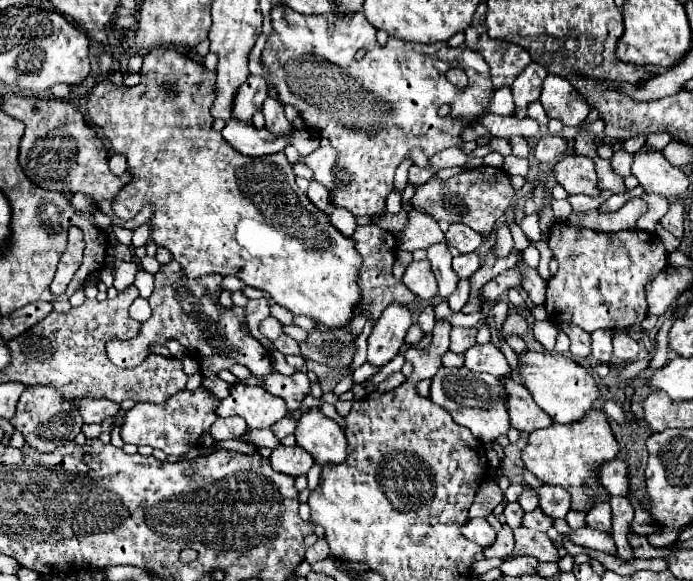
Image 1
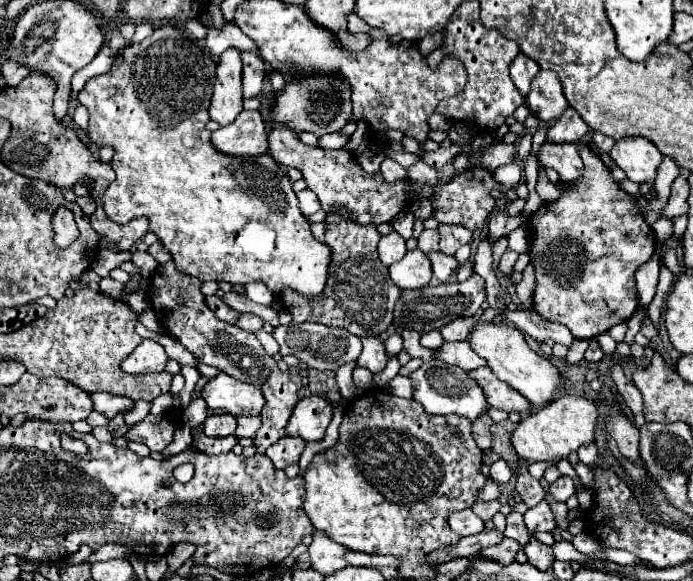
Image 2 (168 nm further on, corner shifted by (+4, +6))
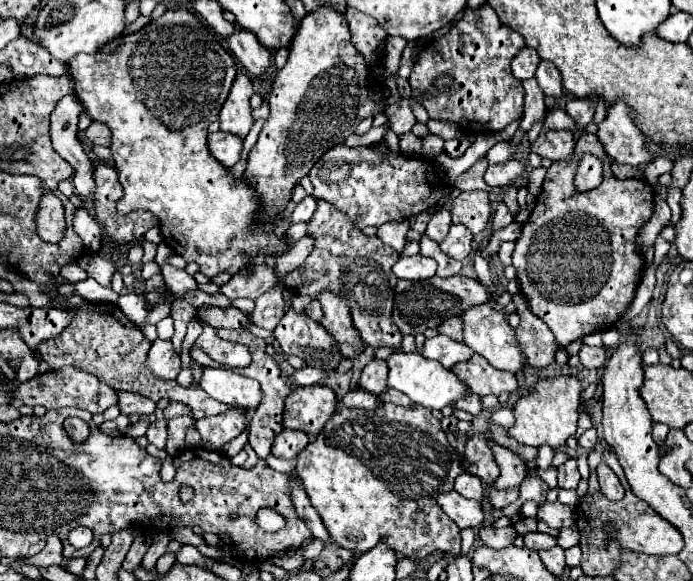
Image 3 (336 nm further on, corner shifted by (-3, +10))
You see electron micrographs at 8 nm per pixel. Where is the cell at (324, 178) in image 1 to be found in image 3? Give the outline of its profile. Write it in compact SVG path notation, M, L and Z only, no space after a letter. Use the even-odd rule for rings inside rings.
M302 222L290 226L286 233L288 235L288 243L290 243L290 247L292 247L294 243L306 235L307 226L308 222Z

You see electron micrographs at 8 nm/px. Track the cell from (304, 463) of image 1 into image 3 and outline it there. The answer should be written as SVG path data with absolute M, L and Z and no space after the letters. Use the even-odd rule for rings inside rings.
M284 429L272 443L272 455L282 457L282 459L294 459L308 443L310 443L310 439L306 433L300 433L294 429Z

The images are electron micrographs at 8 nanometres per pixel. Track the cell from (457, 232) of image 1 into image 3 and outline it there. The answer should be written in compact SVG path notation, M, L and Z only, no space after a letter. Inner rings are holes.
M452 225L448 237L440 243L440 249L448 257L462 261L472 249L472 233L468 233L468 229L464 229L464 225Z

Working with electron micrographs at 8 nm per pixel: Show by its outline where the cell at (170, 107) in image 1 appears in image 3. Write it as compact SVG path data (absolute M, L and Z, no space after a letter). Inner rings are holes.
M168 9L160 19L150 21L144 29L136 31L136 33L124 33L120 37L116 37L116 41L110 41L108 45L104 45L104 49L96 51L94 55L76 55L72 57L72 61L68 63L70 67L70 75L74 79L74 93L76 97L86 105L88 115L94 121L106 123L110 133L112 133L112 159L114 159L114 167L120 171L120 183L124 187L124 197L116 203L116 209L120 215L128 215L132 211L144 209L150 211L158 217L160 223L160 231L162 237L166 241L166 245L170 245L178 255L182 255L186 261L194 261L200 267L200 273L204 273L206 277L216 277L218 273L226 271L230 275L238 273L240 269L244 269L244 265L248 265L248 261L252 261L252 257L262 259L262 257L280 257L284 253L290 251L290 243L288 243L288 235L276 235L276 225L268 225L268 229L256 229L256 221L252 221L252 217L256 217L256 191L252 189L252 185L248 185L248 181L244 181L244 175L240 179L236 179L230 169L224 169L224 165L220 165L210 153L208 153L208 125L214 123L214 119L218 119L218 113L228 97L230 85L236 77L236 63L230 57L230 53L222 47L222 39L220 35L214 33L214 29L210 29L206 23L202 23L194 13L186 11L186 9Z

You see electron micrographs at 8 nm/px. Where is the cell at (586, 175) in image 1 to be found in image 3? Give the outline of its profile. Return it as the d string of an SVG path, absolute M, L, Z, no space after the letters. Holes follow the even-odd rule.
M542 129L540 137L530 147L540 157L550 161L564 161L572 157L574 151L574 133L572 131L548 131Z

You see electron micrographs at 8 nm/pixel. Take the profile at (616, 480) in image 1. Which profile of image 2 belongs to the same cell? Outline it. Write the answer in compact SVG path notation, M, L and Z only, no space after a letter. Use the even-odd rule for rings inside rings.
M589 443L589 445L581 445L581 449L577 449L579 453L579 459L585 463L585 465L595 465L597 463L597 447L595 443Z

